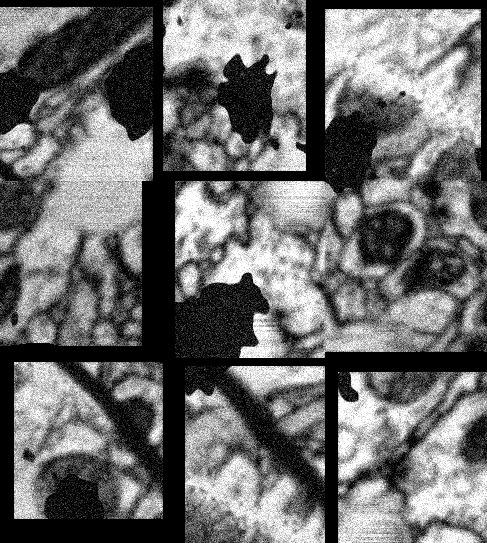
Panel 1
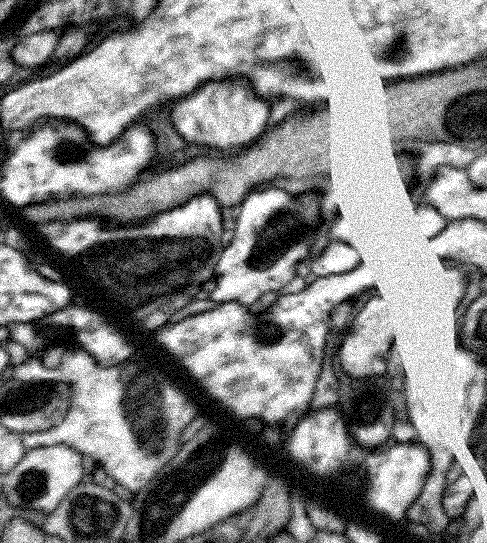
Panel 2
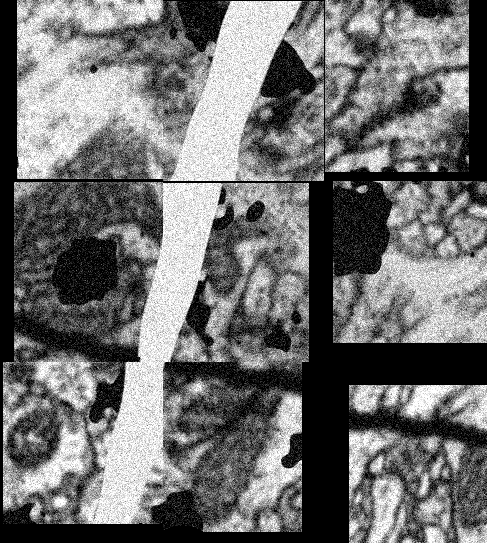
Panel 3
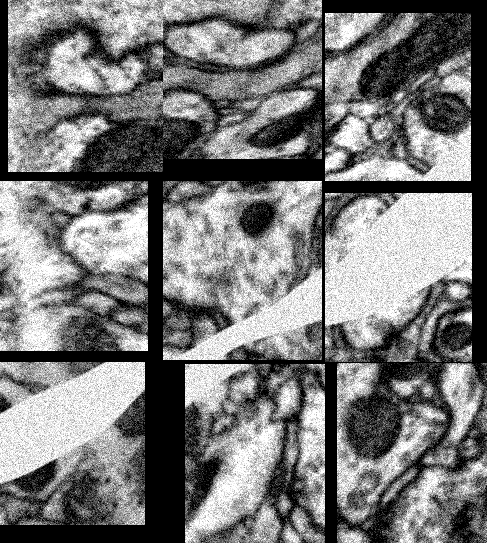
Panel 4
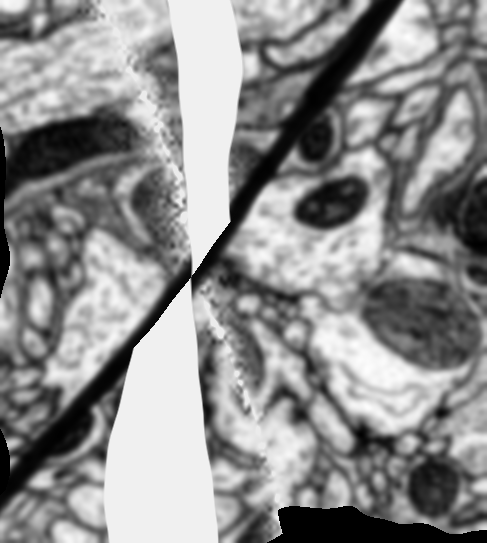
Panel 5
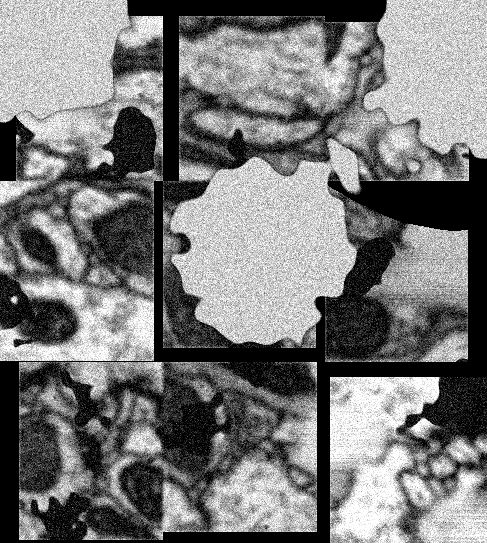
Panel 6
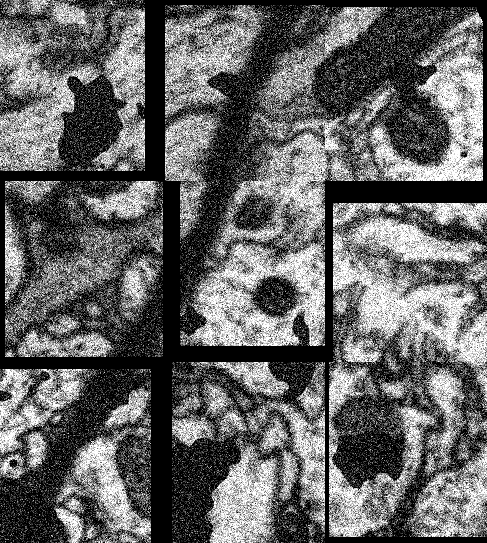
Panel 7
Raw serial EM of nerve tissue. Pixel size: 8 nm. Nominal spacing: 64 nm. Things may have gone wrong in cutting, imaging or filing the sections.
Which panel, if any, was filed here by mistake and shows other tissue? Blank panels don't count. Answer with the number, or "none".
3

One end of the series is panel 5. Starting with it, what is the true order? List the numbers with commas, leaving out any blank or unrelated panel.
5, 6, 1, 7, 4, 2

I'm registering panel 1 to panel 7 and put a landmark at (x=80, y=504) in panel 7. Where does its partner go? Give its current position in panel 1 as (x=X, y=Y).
(x=426, y=201)

